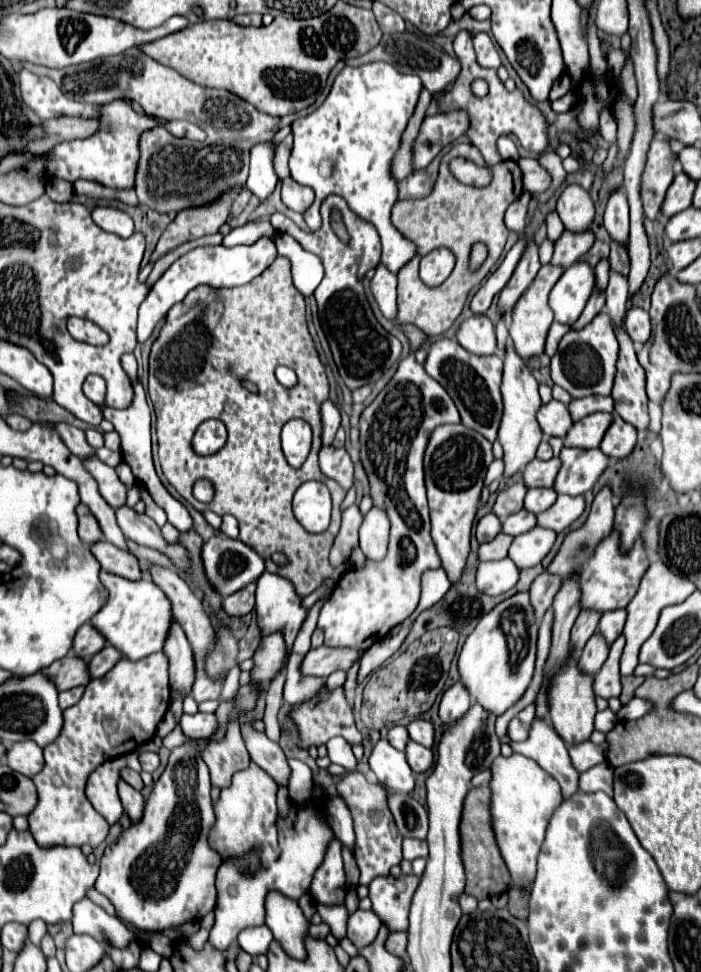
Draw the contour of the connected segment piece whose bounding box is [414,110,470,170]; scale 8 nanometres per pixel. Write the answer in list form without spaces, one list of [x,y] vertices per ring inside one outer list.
[[[452,110],[446,114],[424,118],[424,124],[414,144],[414,170],[428,166],[444,146],[464,136],[468,128],[470,128],[470,118],[462,110]]]

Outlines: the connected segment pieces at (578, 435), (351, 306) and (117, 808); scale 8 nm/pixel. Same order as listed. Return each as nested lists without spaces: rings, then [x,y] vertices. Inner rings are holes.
[[[594,412],[582,420],[578,420],[566,434],[564,446],[570,448],[596,448],[612,422],[612,414]]]
[[[334,194],[328,196],[322,202],[320,212],[322,212],[324,222],[322,222],[322,228],[316,232],[300,230],[290,218],[286,218],[282,213],[274,213],[270,218],[270,223],[277,232],[286,232],[286,234],[294,236],[302,248],[306,248],[312,254],[318,254],[318,258],[322,260],[326,274],[314,292],[316,302],[318,302],[320,320],[322,320],[322,326],[324,326],[326,336],[330,340],[332,356],[334,356],[334,362],[338,366],[338,372],[340,372],[344,384],[350,390],[356,390],[360,386],[374,384],[400,358],[402,346],[400,346],[398,338],[388,334],[380,326],[380,322],[374,318],[374,312],[372,312],[372,308],[366,300],[366,294],[364,294],[362,279],[358,276],[358,267],[363,250],[369,242],[380,242],[378,232],[374,230],[374,226],[370,226],[370,222],[356,218],[350,212],[348,204],[340,196],[334,196]],[[332,210],[338,210],[342,216],[342,222],[350,234],[348,244],[342,242],[336,236],[336,232],[332,230],[332,220],[330,220]]]
[[[124,756],[106,760],[102,766],[98,766],[94,770],[94,774],[90,774],[88,784],[86,784],[88,800],[108,820],[108,824],[116,824],[124,814],[122,802],[118,798],[116,782],[118,782],[120,770],[126,766],[128,766],[128,762]]]

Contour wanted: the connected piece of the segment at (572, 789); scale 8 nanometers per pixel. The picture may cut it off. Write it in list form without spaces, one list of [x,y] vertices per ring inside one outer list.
[[[534,720],[526,742],[510,742],[510,748],[530,760],[534,760],[544,772],[548,772],[562,788],[562,798],[570,798],[578,792],[580,772],[570,762],[566,742],[556,734],[546,720]]]

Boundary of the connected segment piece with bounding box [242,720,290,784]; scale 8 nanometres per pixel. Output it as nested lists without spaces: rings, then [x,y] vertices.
[[[246,720],[242,724],[242,738],[246,742],[252,762],[264,768],[278,784],[286,784],[290,776],[290,768],[280,744],[272,742],[264,732],[256,730],[252,720]]]

